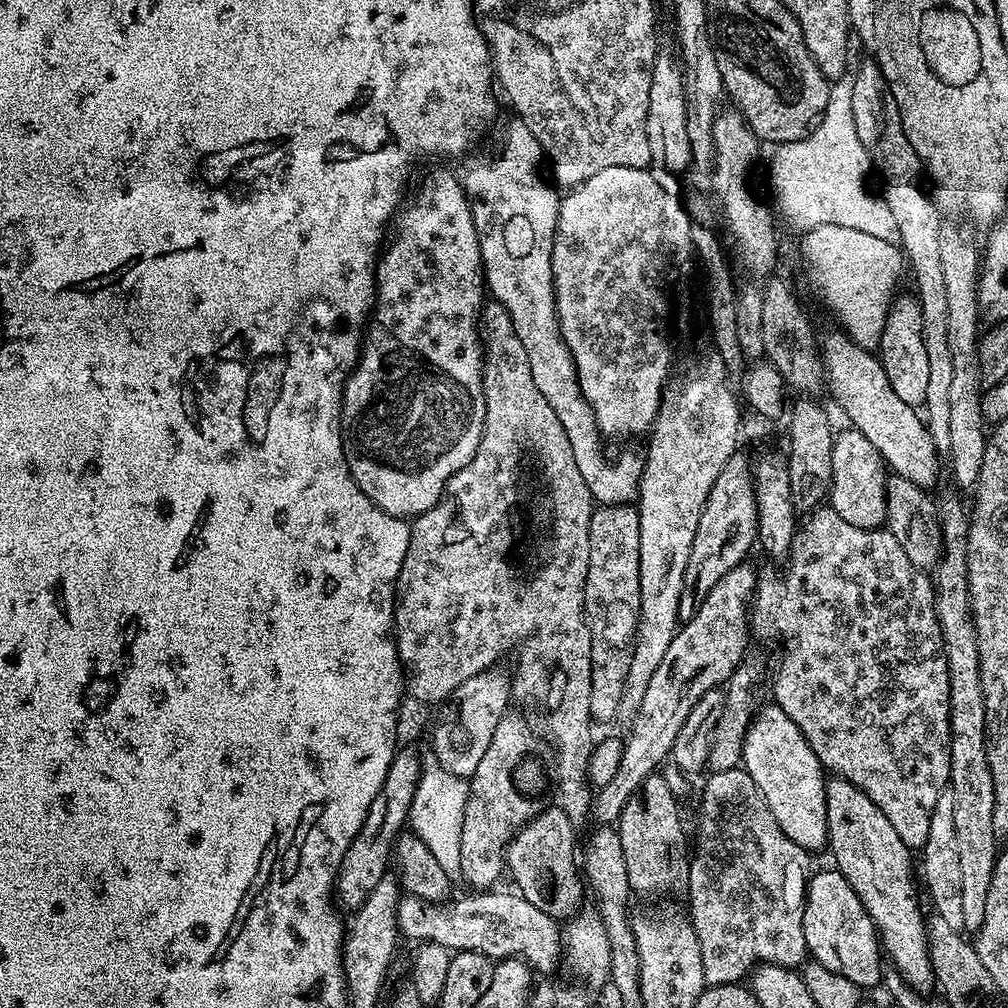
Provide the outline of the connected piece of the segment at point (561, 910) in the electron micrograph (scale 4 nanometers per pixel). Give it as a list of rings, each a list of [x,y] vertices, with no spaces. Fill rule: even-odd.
[[[549,806],[526,822],[512,836],[506,849],[506,872],[516,885],[515,891],[538,906],[547,916],[564,922],[581,911],[586,884],[578,867],[578,844],[574,821],[559,806]]]

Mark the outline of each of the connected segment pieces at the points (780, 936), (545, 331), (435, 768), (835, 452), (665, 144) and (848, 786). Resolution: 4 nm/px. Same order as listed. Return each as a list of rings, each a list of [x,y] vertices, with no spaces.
[[[743,767],[712,772],[700,792],[700,821],[696,824],[696,853],[688,862],[687,913],[702,950],[703,973],[708,986],[740,984],[760,964],[799,969],[809,959],[804,929],[804,903],[808,897],[810,853],[792,842],[774,822],[766,798]]]
[[[512,118],[504,132],[500,153],[493,160],[470,165],[468,173],[462,176],[464,195],[472,205],[474,226],[480,239],[484,282],[491,299],[506,306],[506,314],[510,314],[514,334],[525,347],[526,358],[530,358],[530,374],[534,374],[538,390],[546,402],[554,406],[554,414],[558,414],[558,422],[562,422],[562,430],[566,430],[566,438],[570,438],[570,450],[574,450],[574,460],[586,486],[590,486],[593,501],[600,506],[632,504],[640,495],[644,456],[624,452],[617,460],[604,457],[600,449],[600,428],[576,384],[576,367],[560,333],[552,281],[552,247],[561,197],[556,196],[557,189],[551,183],[540,181],[536,173],[540,160],[542,162],[542,151],[538,140],[521,119]]]
[[[433,754],[423,757],[420,781],[410,806],[408,824],[411,831],[434,854],[434,858],[446,870],[446,874],[456,878],[460,876],[460,843],[462,842],[462,814],[468,797],[468,780],[460,779],[439,764]]]
[[[845,428],[834,436],[831,452],[832,482],[829,487],[830,506],[840,518],[859,529],[879,528],[888,514],[888,495],[884,493],[886,465],[874,444],[860,431]]]
[[[661,51],[652,67],[650,102],[646,114],[646,134],[650,142],[652,164],[661,173],[664,171],[676,176],[687,170],[692,158],[692,136],[688,133],[688,120],[690,121],[690,109],[688,97],[684,95],[681,65],[674,59],[673,53],[671,56],[670,53]]]
[[[832,778],[826,783],[827,847],[832,848],[835,867],[850,882],[864,903],[864,909],[879,929],[883,949],[892,955],[895,971],[921,994],[931,993],[937,983],[928,953],[926,912],[920,909],[920,896],[912,892],[913,853],[890,826],[890,818],[870,802],[870,798],[849,780]]]

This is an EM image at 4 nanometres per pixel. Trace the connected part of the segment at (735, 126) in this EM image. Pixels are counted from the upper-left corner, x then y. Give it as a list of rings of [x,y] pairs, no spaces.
[[[734,108],[723,112],[721,111],[713,119],[710,126],[714,142],[714,164],[710,186],[715,194],[713,197],[718,203],[723,223],[725,220],[727,228],[734,233],[736,244],[740,248],[740,260],[743,266],[748,273],[762,280],[775,271],[774,266],[778,260],[778,242],[771,209],[768,210],[748,186],[750,168],[758,156],[760,142],[740,112]]]

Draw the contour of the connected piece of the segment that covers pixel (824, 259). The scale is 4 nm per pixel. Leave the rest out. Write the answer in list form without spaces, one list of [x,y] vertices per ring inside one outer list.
[[[818,226],[817,228],[811,228],[810,231],[803,233],[802,239],[804,240],[800,244],[800,252],[804,255],[804,260],[808,263],[808,276],[812,279],[812,284],[816,287],[818,295],[824,299],[824,304],[829,308],[830,311],[836,315],[836,320],[839,327],[846,335],[852,339],[855,344],[862,346],[863,348],[872,350],[879,345],[880,335],[884,329],[885,324],[889,323],[890,307],[888,308],[888,298],[895,288],[896,283],[900,280],[900,275],[905,275],[906,272],[906,261],[904,259],[903,251],[897,245],[891,244],[890,242],[882,242],[882,238],[874,238],[874,234],[862,234],[862,230],[850,230],[850,226]]]

